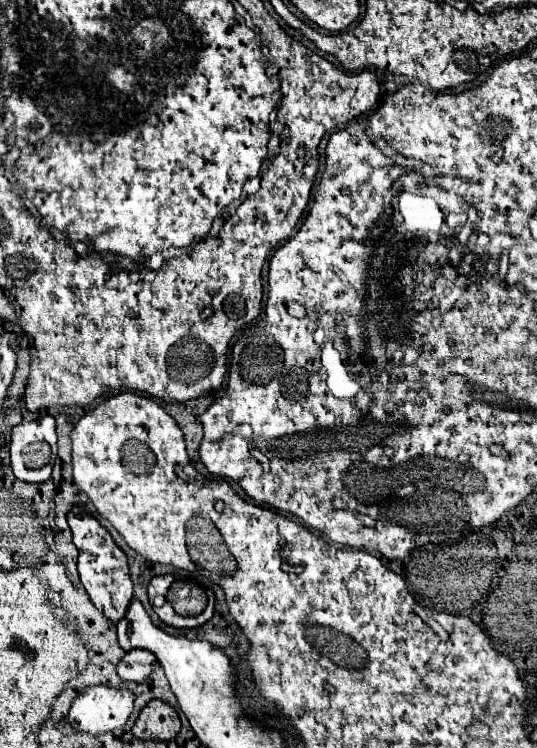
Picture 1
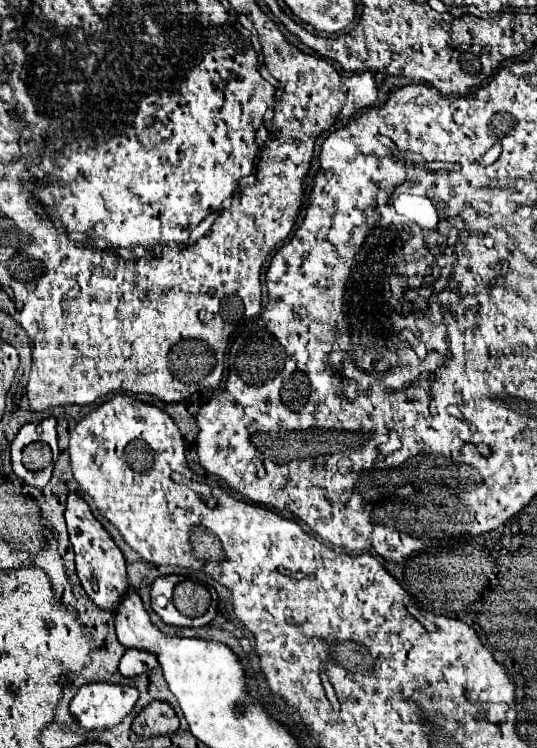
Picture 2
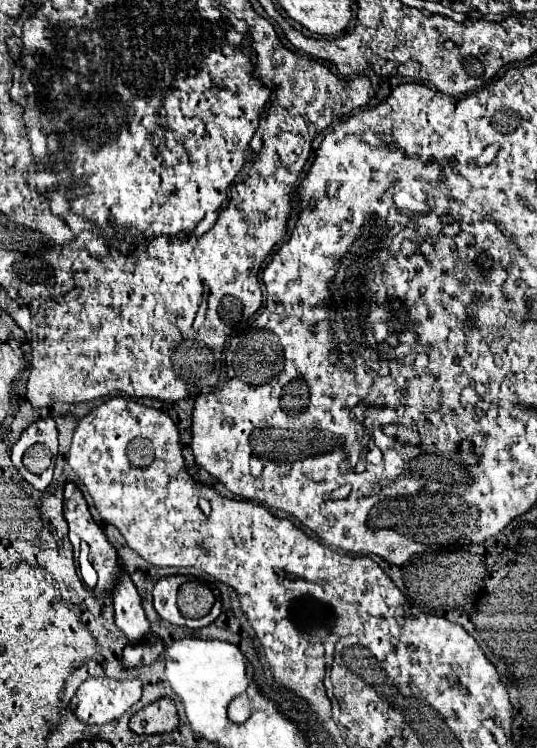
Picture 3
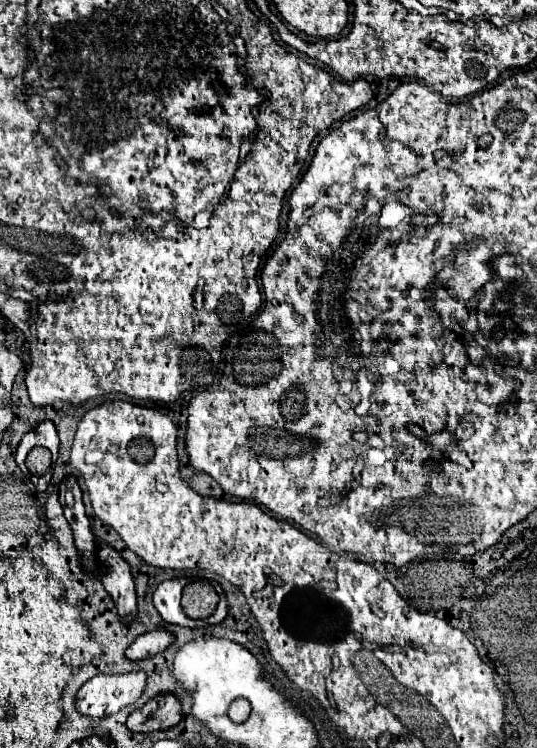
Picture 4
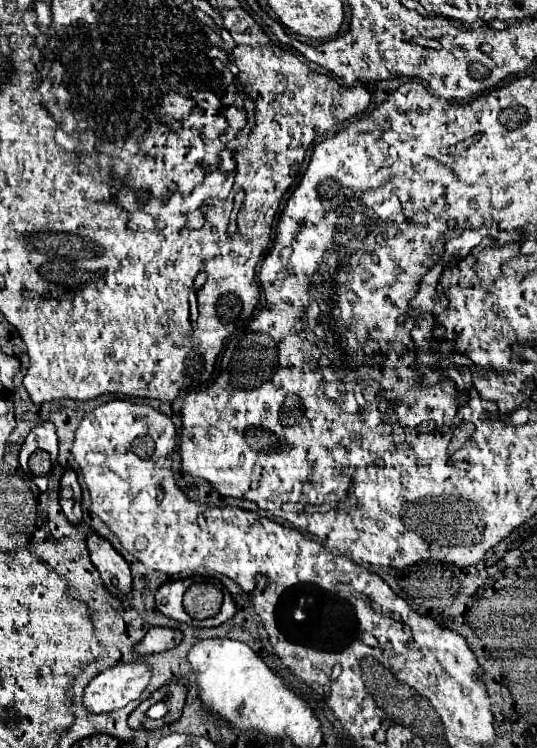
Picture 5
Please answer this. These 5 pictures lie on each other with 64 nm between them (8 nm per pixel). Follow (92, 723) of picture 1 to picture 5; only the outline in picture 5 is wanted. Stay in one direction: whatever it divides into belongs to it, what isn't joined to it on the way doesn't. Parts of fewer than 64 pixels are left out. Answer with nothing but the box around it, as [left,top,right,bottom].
[84,664,150,712]

